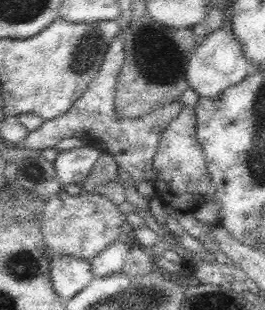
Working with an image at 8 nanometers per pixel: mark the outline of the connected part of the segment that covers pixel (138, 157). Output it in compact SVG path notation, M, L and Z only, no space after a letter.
M120 27L116 41L110 43L101 68L94 79L89 81L88 89L61 116L43 121L36 127L37 129L29 131L28 136L20 142L18 147L20 149L50 149L58 145L62 139L70 137L80 138L90 145L102 140L106 145L106 151L110 152L117 160L118 181L120 183L131 181L137 187L139 181L144 179L144 172L153 168L153 159L162 133L166 131L168 124L180 113L184 104L181 100L173 101L139 118L118 118L115 110L115 85L124 61L122 31L124 31L124 27Z

